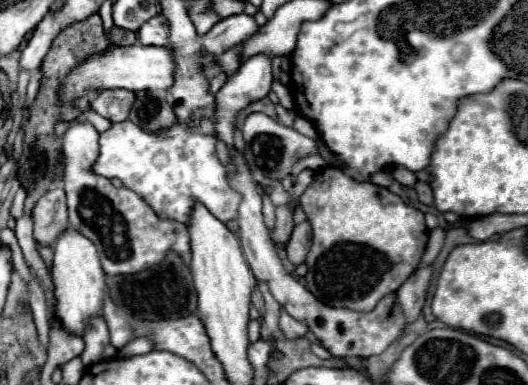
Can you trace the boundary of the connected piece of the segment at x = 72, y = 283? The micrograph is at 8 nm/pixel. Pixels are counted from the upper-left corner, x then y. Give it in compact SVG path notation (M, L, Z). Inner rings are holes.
M66 229L54 243L54 265L52 279L56 287L56 315L62 321L64 329L70 333L82 335L90 317L98 315L104 305L104 281L106 275L102 271L96 245L84 237L78 229Z

